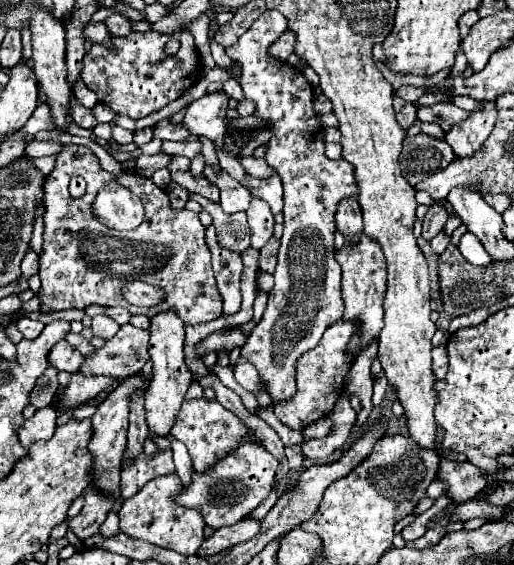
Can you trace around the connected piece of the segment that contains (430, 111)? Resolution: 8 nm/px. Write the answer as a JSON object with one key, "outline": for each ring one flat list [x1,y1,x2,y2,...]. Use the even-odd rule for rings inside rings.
{"outline":[[435,103,435,105,431,105,431,107,419,107,419,109,417,109,417,119,421,119,421,121,431,121,431,123,435,121,445,133,447,133,453,125,465,121,469,115,471,115,469,111,459,109,459,107,455,107,453,103]]}

